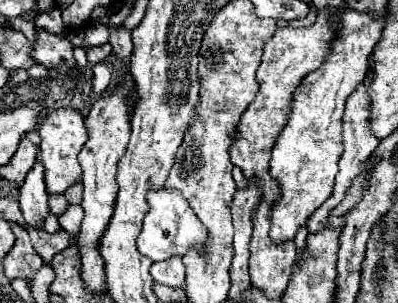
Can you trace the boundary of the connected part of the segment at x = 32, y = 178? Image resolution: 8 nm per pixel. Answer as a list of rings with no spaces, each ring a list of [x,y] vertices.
[[[40,161],[36,167],[28,173],[24,185],[20,187],[20,209],[24,213],[24,219],[32,227],[42,227],[44,221],[50,213],[48,209],[48,193],[44,185],[44,167]]]

